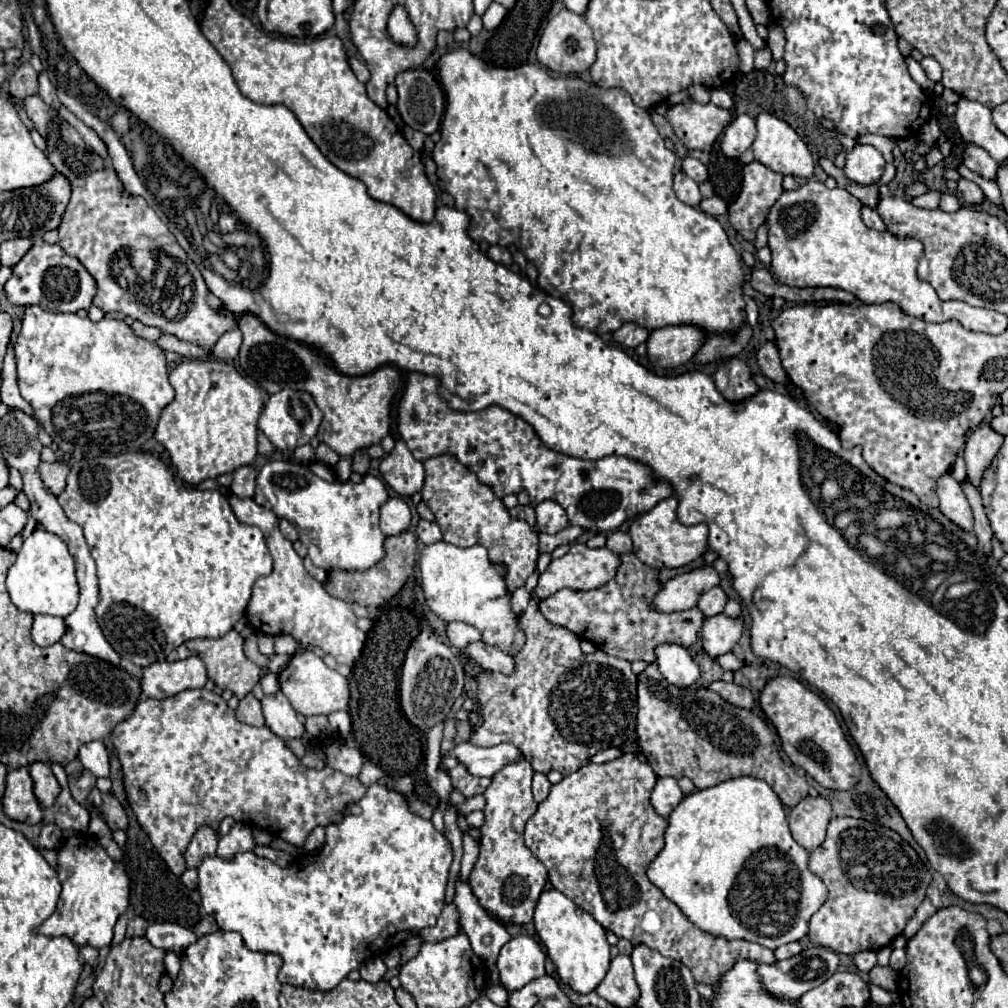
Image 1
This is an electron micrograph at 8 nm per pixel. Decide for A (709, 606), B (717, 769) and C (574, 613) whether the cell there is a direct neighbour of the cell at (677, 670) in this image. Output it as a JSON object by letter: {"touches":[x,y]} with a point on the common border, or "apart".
{"A":"apart","B":{"touches":[668,681]},"C":{"touches":[668,643]}}

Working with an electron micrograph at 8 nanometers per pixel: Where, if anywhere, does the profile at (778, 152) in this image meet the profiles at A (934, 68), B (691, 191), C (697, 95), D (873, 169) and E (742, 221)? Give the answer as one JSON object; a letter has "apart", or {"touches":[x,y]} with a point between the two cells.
{"A":"apart","B":"apart","C":"apart","D":"apart","E":{"touches":[769,167]}}

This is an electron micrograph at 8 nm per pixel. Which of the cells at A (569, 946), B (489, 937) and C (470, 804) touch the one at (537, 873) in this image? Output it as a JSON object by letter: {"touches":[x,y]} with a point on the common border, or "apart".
{"A":{"touches":[536,902]},"B":{"touches":[477,898]},"C":{"touches":[485,801]}}

